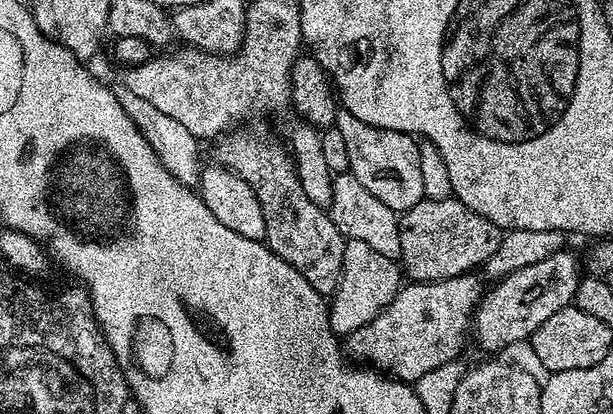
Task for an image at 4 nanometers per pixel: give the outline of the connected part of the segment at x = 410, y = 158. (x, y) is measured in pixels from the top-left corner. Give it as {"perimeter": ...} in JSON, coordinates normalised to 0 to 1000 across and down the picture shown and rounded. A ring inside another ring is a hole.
{"perimeter":[[[560,266],[550,268],[545,307],[564,343],[564,372],[571,382],[568,413],[610,469],[610,478],[617,478],[617,488],[630,488],[639,512],[657,517],[693,481],[685,353],[667,321],[604,304]]]}

